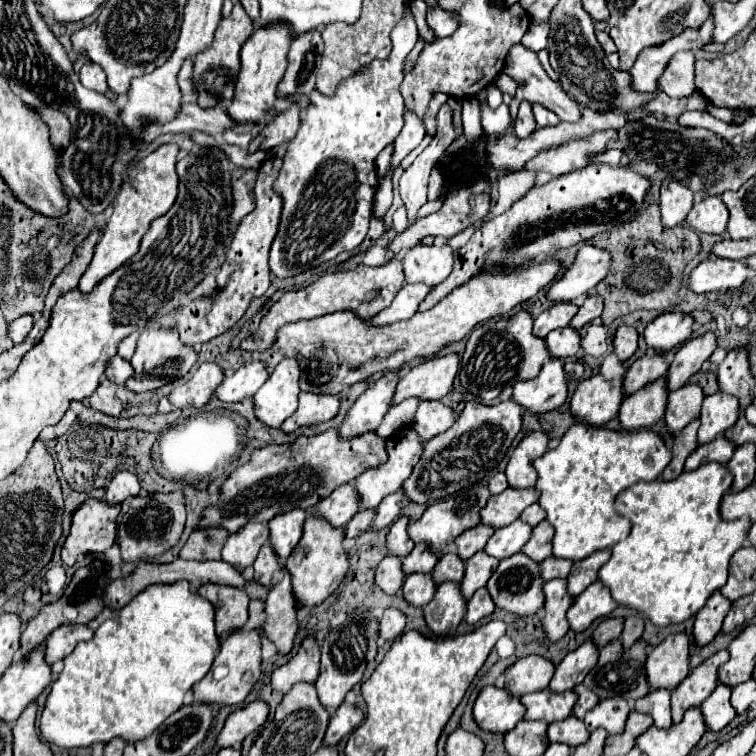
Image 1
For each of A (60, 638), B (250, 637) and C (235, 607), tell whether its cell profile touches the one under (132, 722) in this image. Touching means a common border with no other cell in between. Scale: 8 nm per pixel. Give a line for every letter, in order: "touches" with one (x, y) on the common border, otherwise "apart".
A: touches (77, 644)
B: touches (210, 667)
C: touches (214, 612)

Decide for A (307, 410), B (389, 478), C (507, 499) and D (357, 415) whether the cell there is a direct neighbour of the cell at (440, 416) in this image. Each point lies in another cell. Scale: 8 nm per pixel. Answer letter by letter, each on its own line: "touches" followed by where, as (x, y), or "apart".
A: apart
B: touches (416, 435)
C: apart
D: apart

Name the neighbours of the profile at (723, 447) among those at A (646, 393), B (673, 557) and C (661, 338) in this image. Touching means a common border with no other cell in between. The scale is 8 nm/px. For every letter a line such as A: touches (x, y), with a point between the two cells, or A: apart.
A: apart
B: touches (704, 463)
C: apart

